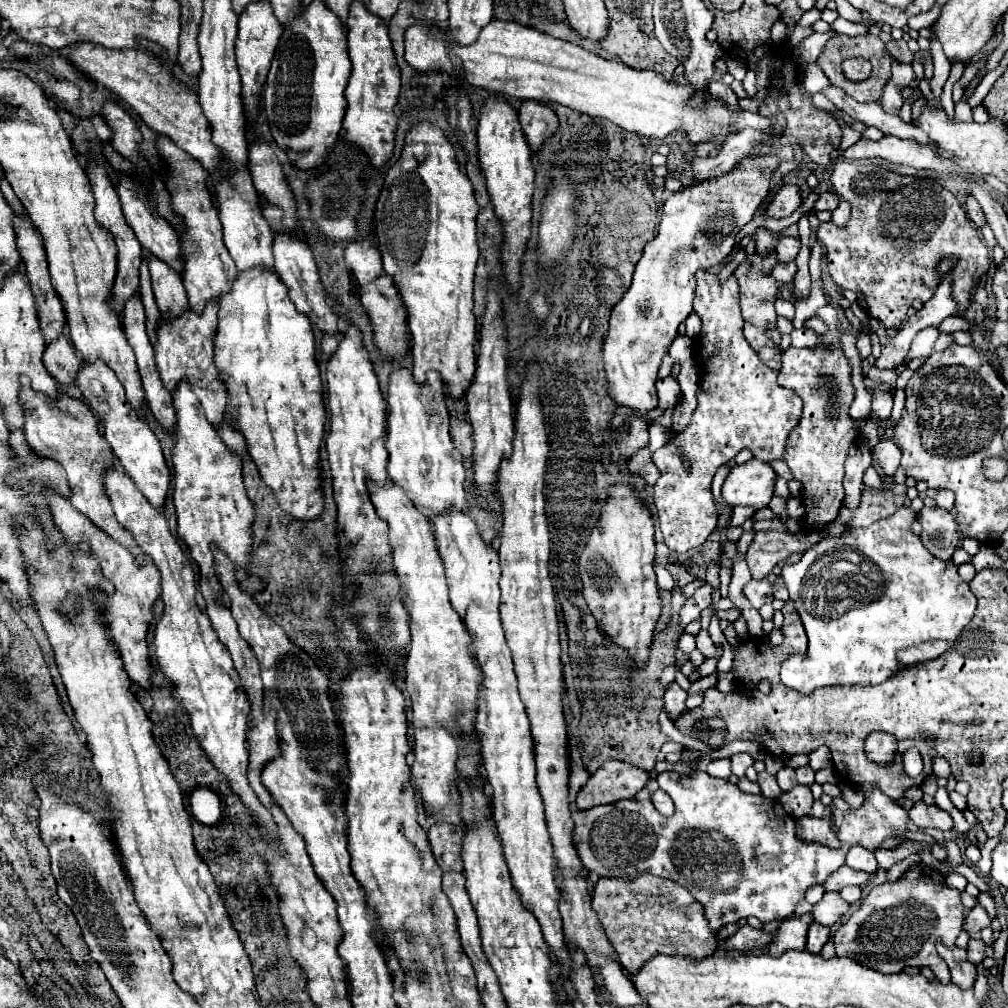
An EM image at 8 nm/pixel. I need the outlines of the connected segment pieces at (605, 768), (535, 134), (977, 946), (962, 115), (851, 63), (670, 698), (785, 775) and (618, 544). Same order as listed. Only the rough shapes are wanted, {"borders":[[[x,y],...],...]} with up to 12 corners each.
{"borders":[[[604,762],[576,796],[586,810],[634,798],[650,774]],[[520,104],[520,126],[532,154],[560,126],[550,106]],[[978,938],[968,944],[968,960],[972,964],[992,958],[994,950]],[[962,98],[954,106],[954,120],[972,120],[972,108]],[[848,58],[842,72],[848,80],[860,82],[870,76],[866,58]],[[676,682],[668,684],[664,708],[668,718],[676,722],[688,712],[686,692]],[[782,768],[776,780],[784,792],[794,788],[796,772],[794,768]],[[612,486],[582,596],[638,668],[662,612],[654,520]]]}

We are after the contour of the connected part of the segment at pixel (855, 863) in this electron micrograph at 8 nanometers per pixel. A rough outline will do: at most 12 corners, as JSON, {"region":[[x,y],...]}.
{"region":[[862,846],[848,850],[846,864],[874,874],[878,862],[874,852]]}

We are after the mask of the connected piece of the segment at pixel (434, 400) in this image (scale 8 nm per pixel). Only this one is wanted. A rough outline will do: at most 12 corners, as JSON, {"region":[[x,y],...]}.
{"region":[[394,370],[388,478],[428,520],[466,508],[440,376]]}

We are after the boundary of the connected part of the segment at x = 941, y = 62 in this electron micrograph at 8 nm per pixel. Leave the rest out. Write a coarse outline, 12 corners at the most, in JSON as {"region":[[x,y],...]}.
{"region":[[930,36],[934,76],[930,80],[938,98],[950,76],[950,62],[940,42]]}

